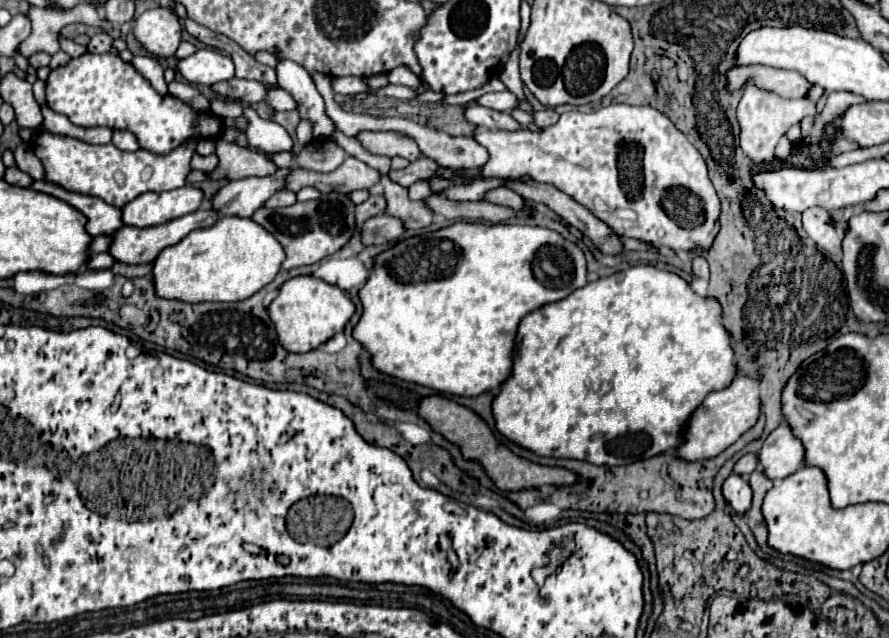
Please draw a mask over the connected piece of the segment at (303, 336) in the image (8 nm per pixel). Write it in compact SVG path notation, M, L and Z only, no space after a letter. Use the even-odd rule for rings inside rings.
M295 276L287 280L279 296L269 304L269 316L279 332L279 342L289 352L311 352L319 348L337 332L343 332L353 314L355 304L351 298L341 288L315 276Z

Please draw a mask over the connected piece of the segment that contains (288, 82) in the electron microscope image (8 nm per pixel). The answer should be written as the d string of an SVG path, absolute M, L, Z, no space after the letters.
M277 56L277 84L299 100L301 119L311 120L314 139L328 139L335 130L333 120L325 114L325 102L317 92L309 72L293 60Z

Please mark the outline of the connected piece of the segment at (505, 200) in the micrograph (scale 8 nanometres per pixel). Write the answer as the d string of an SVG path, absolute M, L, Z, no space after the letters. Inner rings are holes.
M505 186L487 190L487 194L483 196L483 200L493 202L493 204L503 204L503 206L509 206L509 208L513 208L513 210L521 210L521 208L525 206L525 200L523 200L517 192L511 192L511 190L505 188Z

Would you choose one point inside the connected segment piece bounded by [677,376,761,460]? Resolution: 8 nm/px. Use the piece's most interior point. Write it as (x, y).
(725, 415)

